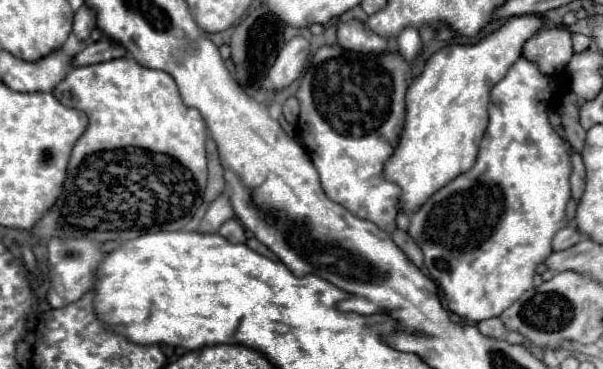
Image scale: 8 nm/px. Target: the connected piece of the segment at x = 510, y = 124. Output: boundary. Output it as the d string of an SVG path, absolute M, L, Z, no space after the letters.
M525 57L513 63L507 75L491 91L489 127L479 145L475 165L431 195L411 215L409 235L425 255L429 277L439 285L447 309L471 323L501 315L513 301L517 301L517 297L521 297L521 293L531 289L535 267L553 253L553 235L569 225L565 215L571 197L569 147L553 131L545 113L555 91L553 77L541 75Z

